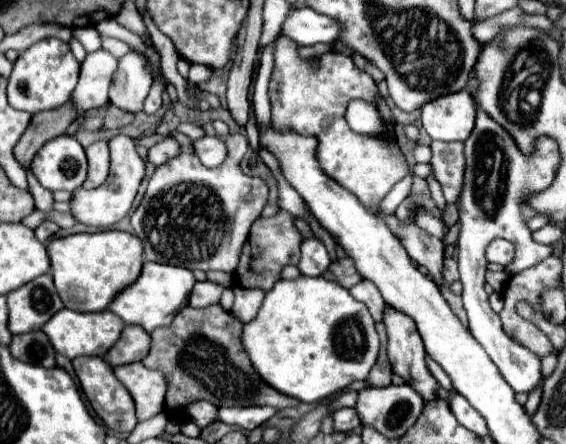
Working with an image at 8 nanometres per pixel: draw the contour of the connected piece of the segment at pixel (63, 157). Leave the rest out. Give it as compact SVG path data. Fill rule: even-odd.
M70 135L48 141L30 163L38 181L50 191L78 189L86 179L86 167L86 153Z

